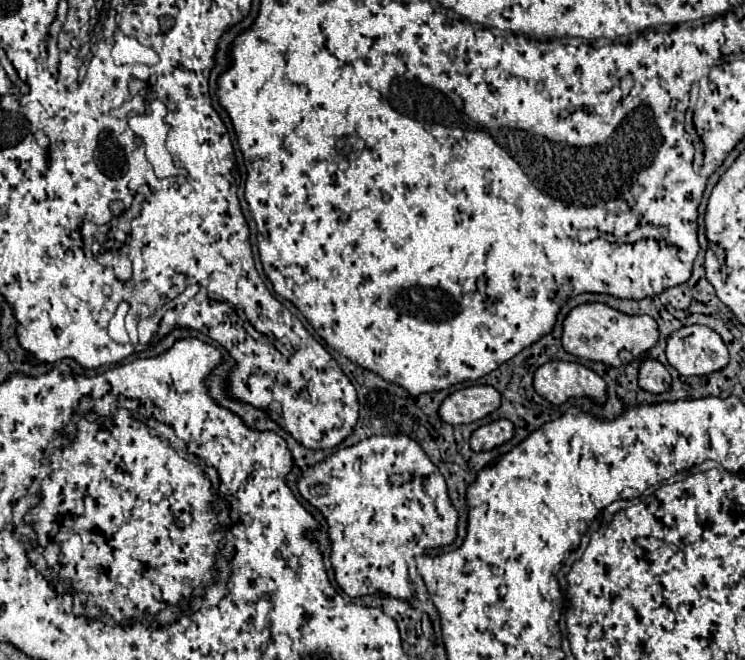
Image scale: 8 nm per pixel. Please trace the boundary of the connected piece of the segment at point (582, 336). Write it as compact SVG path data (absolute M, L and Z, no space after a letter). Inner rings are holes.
M584 303L564 317L562 321L562 347L574 357L602 361L618 367L634 361L658 341L658 325L650 315L626 315L604 303Z

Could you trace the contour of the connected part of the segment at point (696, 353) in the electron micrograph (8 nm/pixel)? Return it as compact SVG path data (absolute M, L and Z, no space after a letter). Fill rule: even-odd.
M686 325L668 337L668 363L680 375L710 375L728 365L722 337L706 325Z

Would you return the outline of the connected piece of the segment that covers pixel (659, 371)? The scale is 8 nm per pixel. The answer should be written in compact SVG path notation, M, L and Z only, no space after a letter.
M646 359L642 365L640 365L640 371L638 371L638 383L644 391L650 391L650 393L664 393L670 389L670 383L672 383L672 377L668 373L668 369L656 361L656 359Z

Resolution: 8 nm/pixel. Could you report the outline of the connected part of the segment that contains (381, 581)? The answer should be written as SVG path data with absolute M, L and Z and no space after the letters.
M374 435L352 447L340 449L316 467L304 471L298 481L298 491L310 505L320 509L328 521L328 537L332 541L330 561L345 599L380 591L388 597L408 599L412 605L418 605L414 587L408 579L406 559L410 554L422 555L430 547L450 545L456 539L458 513L448 499L442 473L414 439L406 435Z

